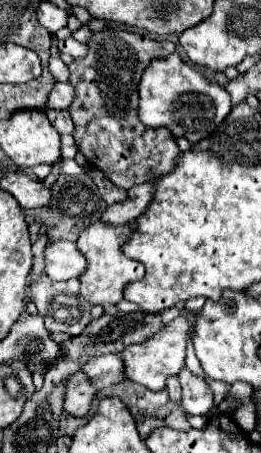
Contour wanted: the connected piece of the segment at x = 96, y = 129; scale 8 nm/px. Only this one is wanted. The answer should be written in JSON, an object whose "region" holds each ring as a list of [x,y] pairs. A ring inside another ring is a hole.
{"region":[[[106,29],[100,33],[94,33],[88,41],[88,55],[82,59],[76,59],[70,65],[70,83],[76,89],[76,99],[70,105],[70,115],[74,121],[74,139],[78,149],[86,155],[86,161],[100,169],[116,187],[130,189],[134,185],[142,185],[150,179],[162,177],[170,173],[176,167],[176,161],[180,157],[180,147],[172,133],[168,129],[148,129],[146,125],[140,125],[138,119],[138,81],[142,77],[144,65],[148,65],[156,57],[166,57],[174,51],[174,43],[164,39],[156,41],[146,35],[126,31],[126,29]]]}

